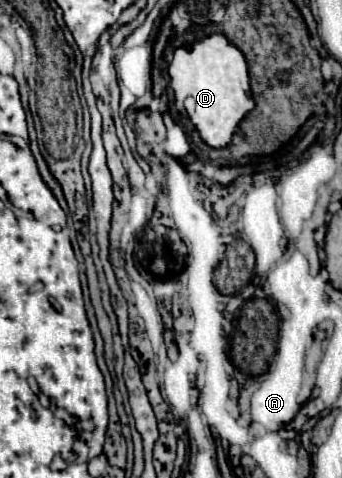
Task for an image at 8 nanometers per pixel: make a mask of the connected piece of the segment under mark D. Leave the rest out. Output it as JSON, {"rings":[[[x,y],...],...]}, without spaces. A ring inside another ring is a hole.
{"rings":[[[223,33],[201,37],[191,45],[193,47],[179,47],[173,53],[173,61],[169,63],[171,89],[175,91],[177,109],[189,115],[207,145],[219,149],[231,141],[239,121],[255,107],[249,89],[247,63],[243,53],[231,45]]]}

